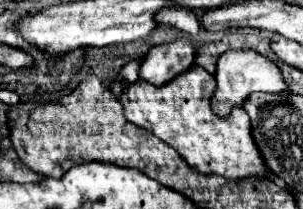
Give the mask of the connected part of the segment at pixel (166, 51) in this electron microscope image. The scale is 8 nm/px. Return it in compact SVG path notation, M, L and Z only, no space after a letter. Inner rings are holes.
M177 39L165 45L155 45L149 49L141 63L139 77L151 85L163 85L177 73L189 69L195 61L195 47L189 39Z

